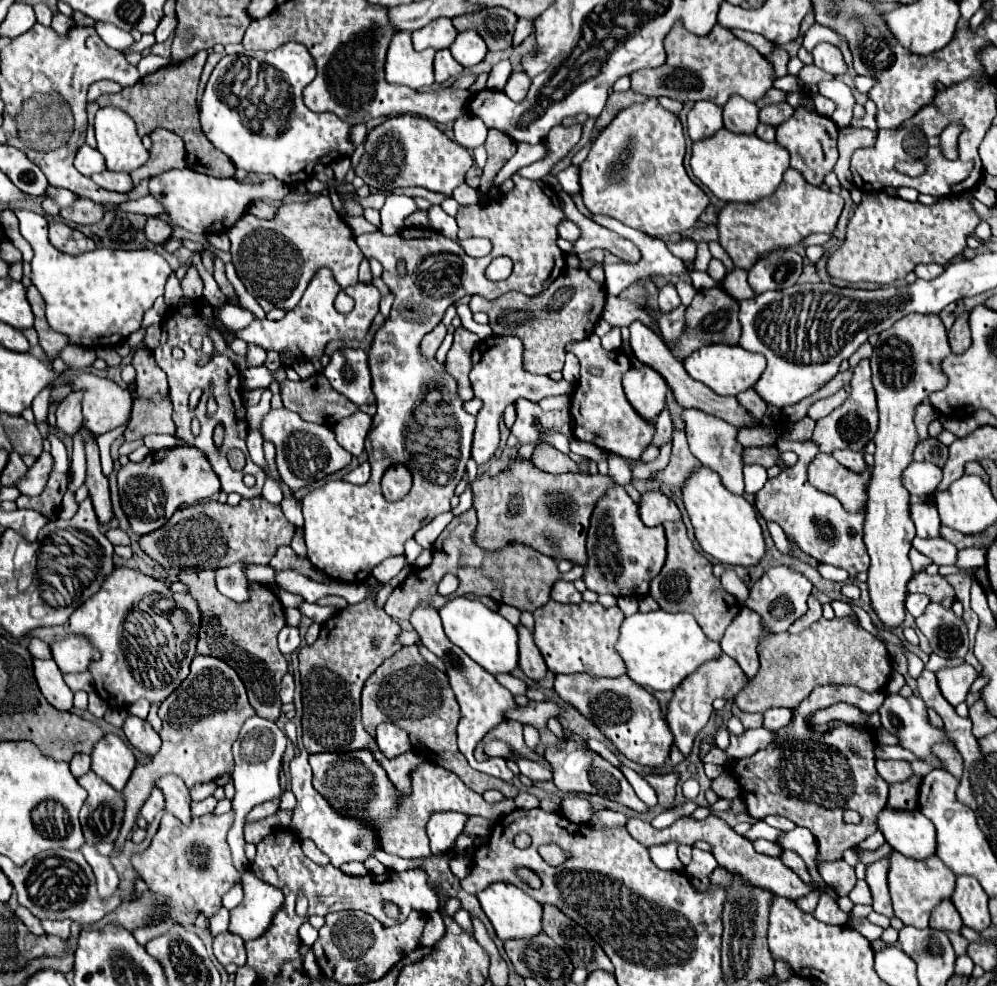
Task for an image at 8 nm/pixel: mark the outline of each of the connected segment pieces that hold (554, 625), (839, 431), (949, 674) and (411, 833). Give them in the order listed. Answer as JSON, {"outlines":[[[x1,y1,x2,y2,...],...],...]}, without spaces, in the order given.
{"outlines":[[[548,601,534,611,534,619,534,641,552,673,588,673,594,677,620,677,626,673,624,661,614,651,618,629,624,621,624,613,618,607,602,607,600,603,586,601,578,605]],[[864,359,856,365,852,373,852,391,848,399,834,409,828,417,816,421,816,429,810,441,818,445,820,453,832,453,836,449,852,449,852,451,862,451,868,441,872,441,874,433,878,429,878,411,876,411,876,393,870,381,870,361]],[[962,663,958,667,942,667,936,671,938,687,952,707,966,701,966,695,978,675,980,673,968,663]],[[366,749,350,751,350,753,316,753,316,755,310,755,310,767,314,771,314,787,316,787,316,791,322,797,326,797,336,811,346,813,346,815,356,815,356,817,368,821,376,829,378,839,382,843,382,849,386,853,394,853,394,855,404,857,404,859,420,859,420,857,428,855,426,823,428,823,430,815,436,813,436,811,452,811,452,809,456,809,458,813,464,813,464,815,480,815,480,817,496,821,496,819,500,819,500,817,504,817,504,815,508,815,510,811,516,809,514,799,502,799,500,803,486,803,482,799,482,795,474,793,458,777,454,777,450,771,446,771,444,767,438,767,436,763,430,763,430,761,422,763,416,771,412,771,412,789,414,789,412,795,402,795,392,785,392,781,388,779,386,771,382,771,382,767,376,763,372,753,366,751]]]}

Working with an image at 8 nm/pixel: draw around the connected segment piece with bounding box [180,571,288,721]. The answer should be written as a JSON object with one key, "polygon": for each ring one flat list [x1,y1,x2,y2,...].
{"polygon":[[204,571,180,573,180,581,186,583,190,587,190,595,200,601,202,627,198,633,198,653,224,659,230,667,234,667,248,689,248,701,256,715,276,721,282,705,278,687,288,671,288,663,276,643,280,629,286,625,282,603,260,583,250,583,250,601,240,605,228,597,222,597,218,589,214,589,214,575,204,577]]}

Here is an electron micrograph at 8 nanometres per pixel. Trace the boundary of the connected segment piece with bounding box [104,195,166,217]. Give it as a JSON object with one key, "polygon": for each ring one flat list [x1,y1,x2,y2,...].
{"polygon":[[146,195,138,201,126,201,124,205,104,205,106,209,126,209,126,211,132,211,132,213,144,213,144,215,150,215,150,217,158,217,158,215,164,215,166,209,162,209,160,203,156,203,156,199,152,195]]}

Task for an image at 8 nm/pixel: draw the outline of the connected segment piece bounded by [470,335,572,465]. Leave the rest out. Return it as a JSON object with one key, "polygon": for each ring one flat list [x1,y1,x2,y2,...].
{"polygon":[[488,337,486,341,480,341,472,355,472,371,470,371,470,381,474,387,474,395,482,399,484,407,480,409,476,417,476,431,474,431,474,443,472,443,472,459,482,465,486,463,494,451,498,449,500,443,500,431,498,423,502,419,504,409,514,403,516,399,524,397,532,402,539,402,541,399,550,396,568,395,572,389,572,383,560,379,552,381,550,377,544,375,532,375,522,369,522,343,516,337]]}

